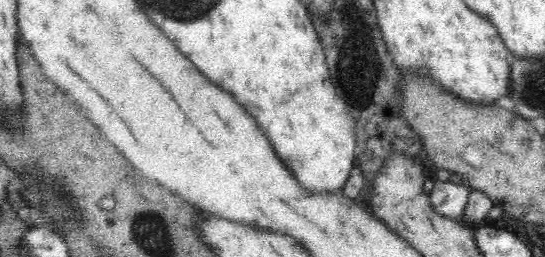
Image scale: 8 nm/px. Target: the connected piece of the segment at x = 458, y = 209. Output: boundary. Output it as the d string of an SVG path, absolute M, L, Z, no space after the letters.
M449 180L434 182L433 190L428 195L432 209L448 219L457 220L463 215L471 189L467 183L458 185Z

